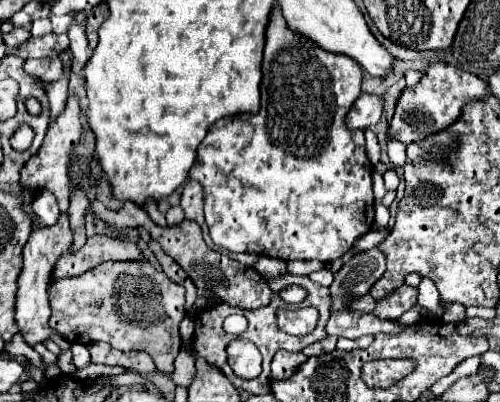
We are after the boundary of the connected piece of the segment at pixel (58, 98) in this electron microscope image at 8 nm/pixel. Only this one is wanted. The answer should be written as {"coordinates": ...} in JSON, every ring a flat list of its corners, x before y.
{"coordinates":[[64,49,64,53,70,55,70,61,68,61,68,63,62,61,64,77,52,81,52,83,46,87,48,99,50,99,50,113,52,113,52,119,56,119,56,117,64,111,66,97,68,97,68,77,70,77,70,71,72,71,72,61,74,61,74,57,72,57,72,51,70,51,70,49]]}

